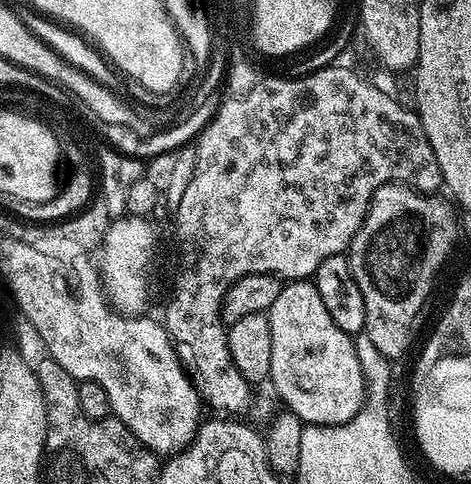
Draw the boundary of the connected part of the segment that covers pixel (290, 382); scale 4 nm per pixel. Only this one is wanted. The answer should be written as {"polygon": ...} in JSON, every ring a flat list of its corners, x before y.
{"polygon":[[292,280,287,284,281,285,278,292,278,300,267,310,268,323,270,324,270,386,276,389,278,397,284,401,283,405,287,409,293,410,300,417,301,422,309,426,341,426,360,411,364,405,364,396,366,389,364,387,364,368,361,355,356,353,356,344,353,335,342,332,338,324,330,317,330,312,326,312,326,304,322,304,322,296,318,296,318,288,315,281,312,280]]}

